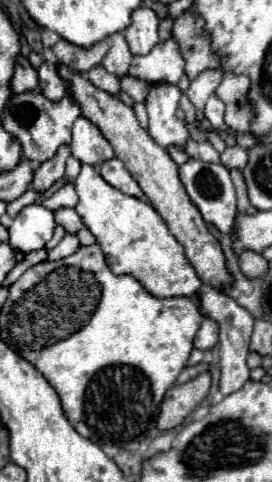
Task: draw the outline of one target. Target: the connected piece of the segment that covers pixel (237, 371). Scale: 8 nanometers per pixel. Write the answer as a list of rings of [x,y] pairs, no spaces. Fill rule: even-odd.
[[[205,290],[201,294],[201,306],[207,310],[207,316],[219,322],[219,356],[221,356],[221,380],[219,380],[219,390],[223,396],[233,394],[243,388],[243,384],[249,380],[249,366],[247,366],[247,354],[249,354],[249,342],[253,334],[253,324],[255,318],[231,300],[231,296],[219,292],[219,290]]]

